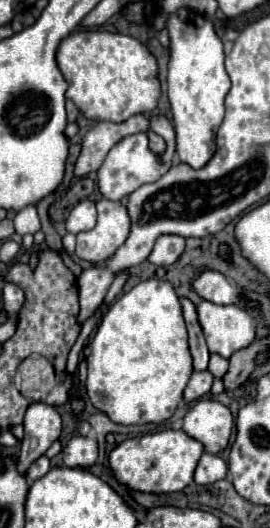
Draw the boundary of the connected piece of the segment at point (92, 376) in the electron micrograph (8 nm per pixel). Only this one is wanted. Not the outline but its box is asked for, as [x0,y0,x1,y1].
[87,280,193,424]

